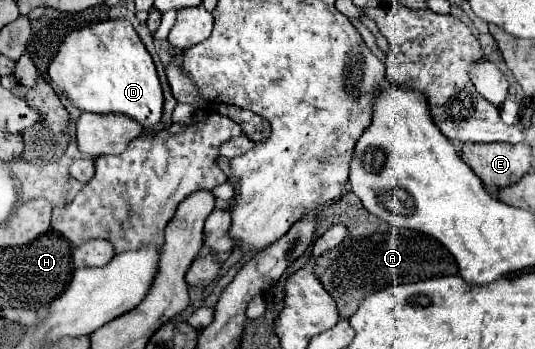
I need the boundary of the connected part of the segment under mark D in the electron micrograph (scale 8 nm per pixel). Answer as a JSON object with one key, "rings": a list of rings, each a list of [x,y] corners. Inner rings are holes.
{"rings":[[[125,18],[69,32],[47,72],[53,86],[81,112],[123,114],[145,128],[155,128],[161,122],[163,90],[153,58]]]}

